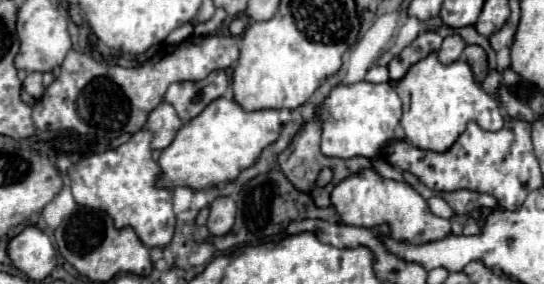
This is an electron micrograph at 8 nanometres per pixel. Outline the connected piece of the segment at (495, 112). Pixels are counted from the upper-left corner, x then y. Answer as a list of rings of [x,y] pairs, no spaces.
[[[429,54],[427,58],[413,64],[405,78],[393,84],[393,88],[403,100],[401,128],[405,140],[411,142],[415,148],[447,152],[455,144],[455,140],[465,132],[471,120],[489,132],[497,132],[503,128],[505,118],[497,100],[489,92],[483,92],[479,84],[475,84],[473,72],[467,62],[457,60],[449,66],[443,66],[437,60],[437,54]]]

